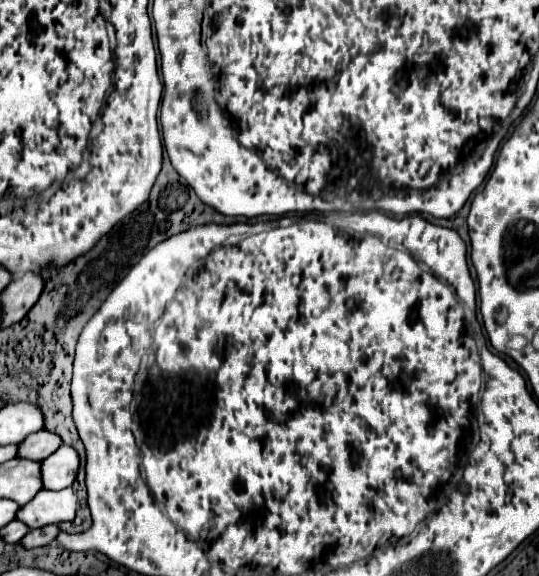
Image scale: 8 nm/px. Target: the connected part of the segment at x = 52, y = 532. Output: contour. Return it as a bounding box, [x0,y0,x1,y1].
[19,525,59,549]

